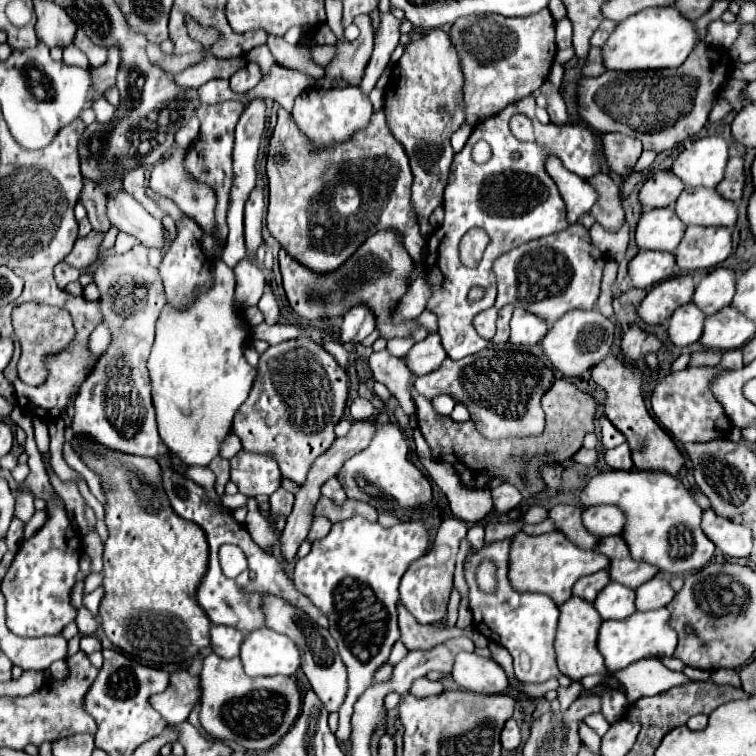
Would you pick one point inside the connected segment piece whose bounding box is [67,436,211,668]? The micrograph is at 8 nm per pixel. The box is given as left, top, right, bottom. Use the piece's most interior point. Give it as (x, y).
(154, 561)

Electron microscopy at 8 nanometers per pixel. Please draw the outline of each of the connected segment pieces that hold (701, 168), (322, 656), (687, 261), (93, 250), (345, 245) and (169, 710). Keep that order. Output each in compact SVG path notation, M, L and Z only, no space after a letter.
M707 136L687 146L673 162L671 172L687 186L715 188L723 176L729 160L729 142L721 136Z
M263 594L261 610L265 614L267 628L277 630L277 632L293 638L293 642L297 642L297 648L301 650L301 668L303 668L311 688L315 690L315 694L319 696L319 700L323 702L327 712L337 712L347 694L347 670L341 662L337 642L333 640L329 630L317 626L303 610L295 608L293 604L285 602L283 598L277 598L273 594Z
M689 226L675 252L677 266L683 272L713 268L733 252L733 230L725 226Z
M91 232L89 236L85 238L79 238L71 250L71 254L65 258L65 264L69 264L71 268L77 268L77 270L85 270L95 258L97 258L97 248L99 248L99 242L105 234L103 232Z
M279 108L277 124L269 140L267 178L269 178L267 230L303 266L309 266L311 270L317 272L335 270L335 266L341 266L341 262L345 262L345 258L349 258L349 254L353 254L353 250L357 250L361 242L365 242L379 230L393 230L399 236L401 246L413 258L413 262L417 266L423 266L421 246L425 254L427 244L419 234L419 224L411 202L413 174L409 170L409 158L403 144L395 140L395 136L391 134L383 110L373 112L371 122L363 130L355 132L347 142L335 142L317 148L297 128L293 116L285 108Z
M179 670L171 674L169 688L165 692L151 696L151 704L169 724L179 724L187 720L199 698L199 678L191 676L187 670Z

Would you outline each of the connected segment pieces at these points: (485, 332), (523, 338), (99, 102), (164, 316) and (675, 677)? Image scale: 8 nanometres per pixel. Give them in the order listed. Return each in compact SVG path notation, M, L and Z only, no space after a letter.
M489 308L489 310L485 310L485 312L481 312L481 314L475 316L473 326L475 326L475 330L479 332L481 338L491 340L493 334L495 334L495 320L497 320L497 310Z
M515 308L511 318L511 338L509 338L511 344L533 346L539 344L547 332L549 332L549 324L543 318L537 318L535 314L523 308Z
M103 96L101 98L97 98L95 102L93 102L93 112L95 112L95 120L111 120L111 116L113 116L113 110L115 110L115 106L111 106Z
M215 260L211 266L211 278L213 284L207 290L201 290L201 294L197 294L195 302L187 310L177 310L175 306L165 304L157 320L155 342L147 362L159 436L167 444L167 448L189 466L209 466L209 462L219 456L221 444L225 436L231 432L233 416L249 396L253 378L257 374L257 370L249 366L243 356L243 344L249 338L249 332L243 312L239 314L239 308L235 308L233 304L233 270L225 266L223 260Z
M659 658L639 660L623 670L623 686L631 702L637 702L643 696L661 694L673 686L687 682L689 680L681 672L671 672L665 666L661 666Z

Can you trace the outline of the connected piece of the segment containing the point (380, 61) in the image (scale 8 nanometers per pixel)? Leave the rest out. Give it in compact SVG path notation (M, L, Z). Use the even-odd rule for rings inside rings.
M381 12L381 24L379 24L379 30L375 34L373 56L371 56L371 60L365 68L365 76L359 84L359 88L365 90L365 94L369 94L375 88L383 68L387 66L395 46L399 44L399 38L401 38L399 28L401 28L401 20L397 20L391 12Z

